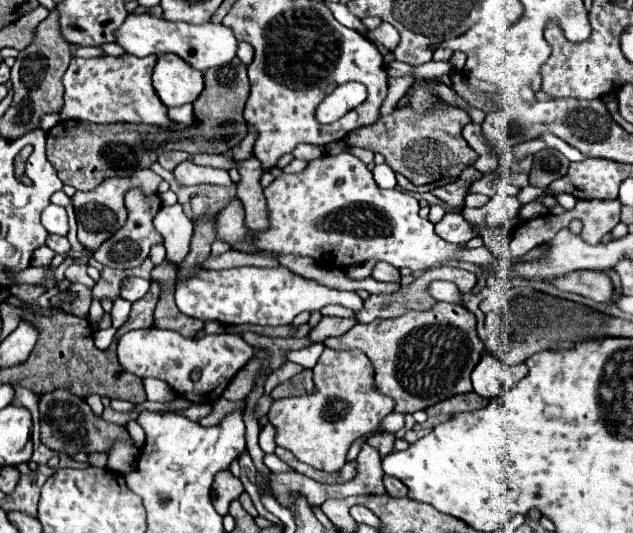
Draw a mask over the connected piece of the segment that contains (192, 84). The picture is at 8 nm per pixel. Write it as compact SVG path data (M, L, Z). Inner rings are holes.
M158 56L154 66L152 84L158 98L168 106L182 106L194 102L202 92L202 72L184 64L178 56Z

